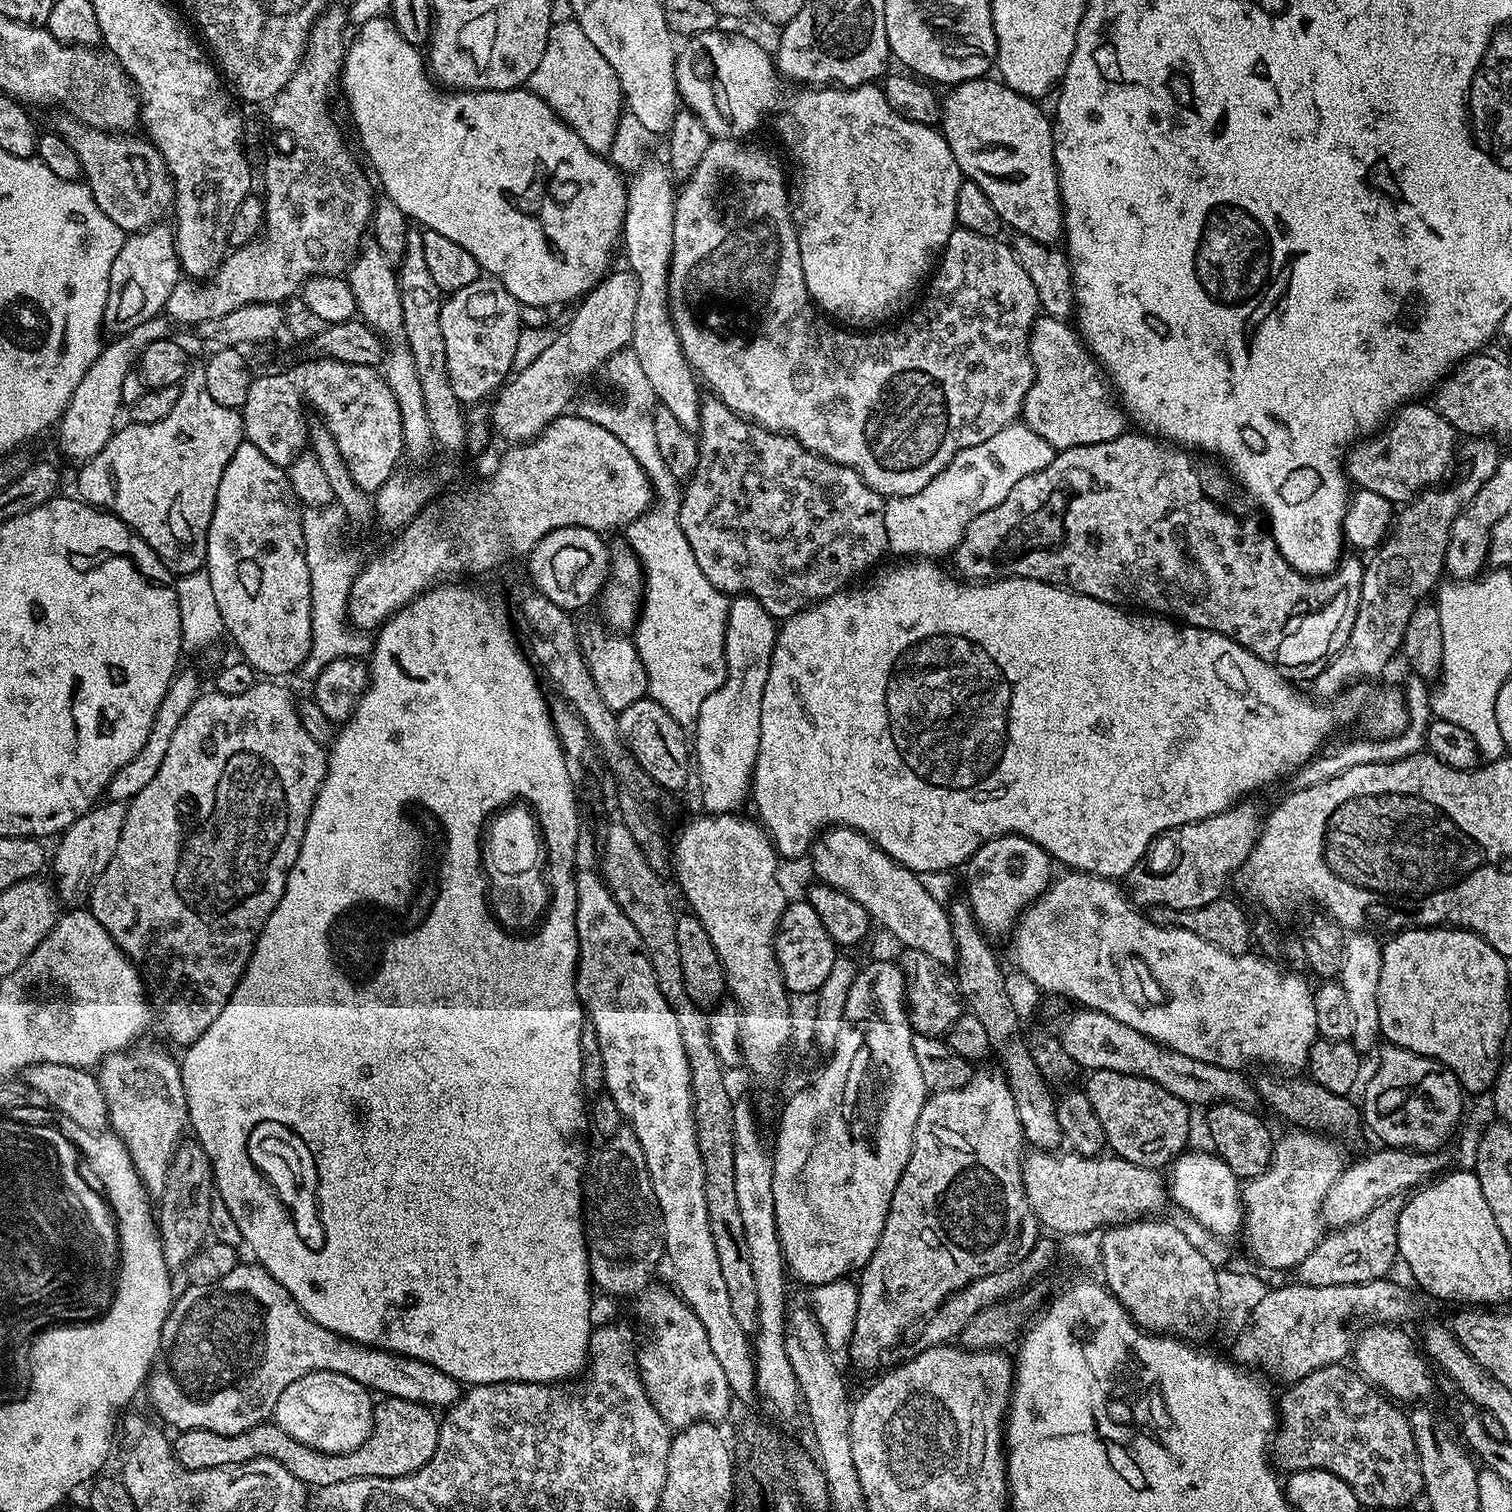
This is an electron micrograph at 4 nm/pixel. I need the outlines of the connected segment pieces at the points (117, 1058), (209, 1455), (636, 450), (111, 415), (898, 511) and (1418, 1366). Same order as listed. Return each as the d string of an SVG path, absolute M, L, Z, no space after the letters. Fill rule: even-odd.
M133 1047L131 1050L115 1052L104 1057L98 1065L98 1079L102 1086L102 1094L108 1107L108 1123L111 1131L120 1137L132 1159L134 1170L138 1170L140 1180L153 1197L159 1198L166 1186L166 1174L170 1162L174 1158L178 1145L185 1135L188 1123L188 1107L186 1106L186 1090L182 1086L180 1065L171 1060L158 1049L144 1050Z
M389 1396L381 1399L379 1403L373 1407L372 1410L372 1432L366 1438L366 1442L358 1450L353 1452L344 1452L340 1456L327 1456L324 1452L314 1450L310 1446L306 1446L302 1442L298 1442L294 1438L290 1438L290 1434L286 1434L282 1429L275 1424L275 1422L265 1422L254 1426L250 1430L246 1430L242 1434L234 1434L233 1436L227 1436L226 1434L214 1434L214 1430L206 1430L205 1428L185 1428L175 1433L176 1437L171 1437L170 1443L172 1446L172 1454L175 1456L176 1461L180 1463L186 1470L210 1470L214 1466L226 1466L227 1464L241 1464L242 1462L250 1462L254 1458L270 1458L276 1460L282 1466L286 1466L286 1470L290 1470L290 1474L294 1474L294 1478L298 1478L306 1486L311 1486L313 1489L325 1488L330 1486L334 1482L346 1482L347 1480L353 1480L354 1478L362 1478L363 1476L377 1476L378 1478L394 1478L395 1476L409 1476L410 1473L416 1472L422 1466L426 1466L430 1462L430 1458L434 1458L434 1450L438 1446L438 1434L440 1433L440 1420L437 1413L433 1409L429 1408L426 1404L418 1404L416 1402L410 1402L406 1398L394 1398Z
M626 347L609 358L606 371L609 382L621 388L624 404L600 404L590 412L591 419L610 430L638 458L638 466L647 474L654 493L652 507L626 529L626 543L644 569L642 607L634 629L634 643L646 670L648 696L674 722L692 726L698 710L702 710L702 702L718 691L726 678L724 635L730 600L698 570L694 550L690 550L690 542L686 542L680 529L682 488L670 470L666 470L662 454L658 454L654 434L658 401L650 378L646 378L646 370L642 370L642 360L631 347Z
M158 315L134 327L126 335L111 339L111 343L109 345L107 343L101 349L98 358L78 382L78 387L71 396L71 402L68 403L67 410L64 411L56 428L60 448L68 459L87 462L105 448L106 442L117 427L118 410L121 411L123 407L121 402L123 379L139 363L139 358L146 347L150 346L151 342L167 339L171 335L170 330L172 330L171 321L163 315Z
M1023 422L1006 426L998 430L994 438L986 438L986 442L962 450L944 467L944 472L918 490L918 494L897 496L885 503L888 552L897 552L900 558L940 558L936 556L955 553L966 528L978 514L994 510L1026 474L1050 466L1056 453L1057 449L1052 448L1046 438L1038 438Z
M1376 1322L1372 1326L1373 1328L1366 1329L1360 1337L1357 1335L1354 1340L1354 1356L1356 1354L1357 1364L1355 1367L1361 1377L1397 1401L1427 1401L1424 1399L1432 1392L1432 1372L1428 1369L1429 1361L1422 1355L1417 1341L1415 1344L1403 1332L1403 1327L1393 1326L1391 1323Z

